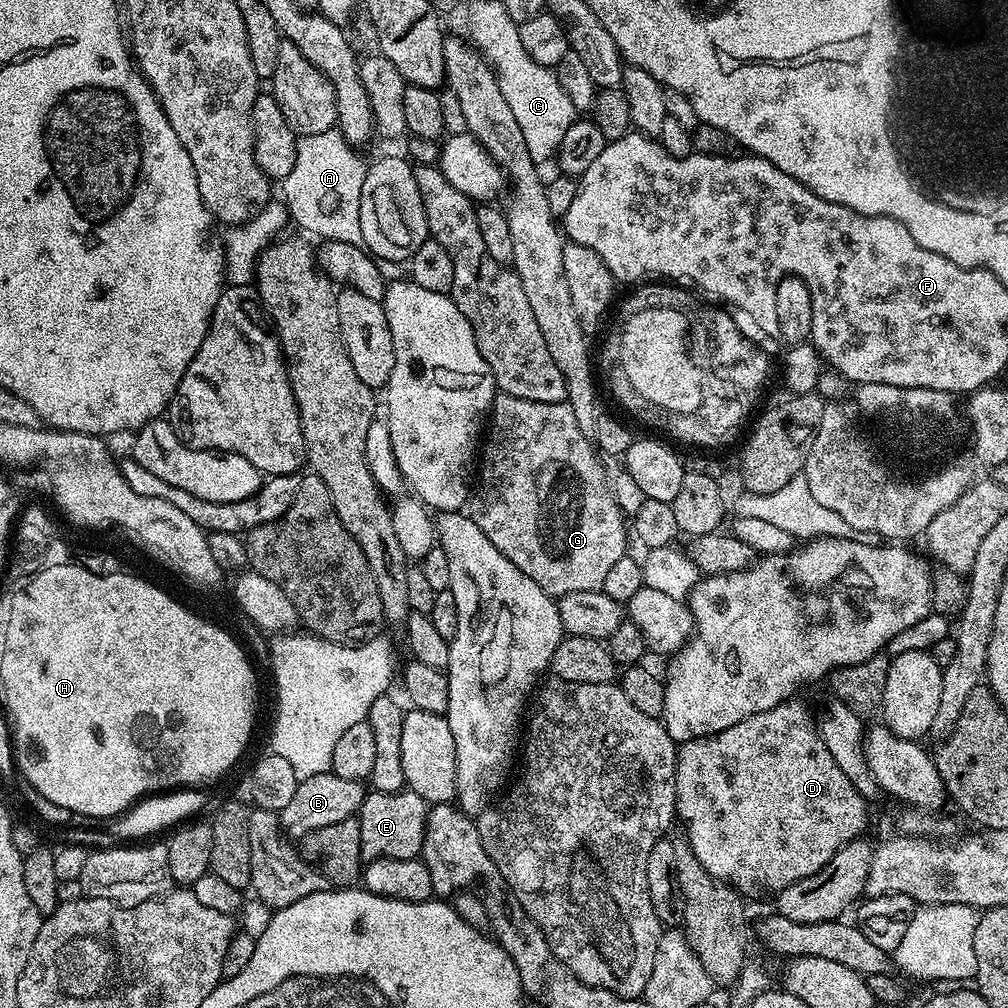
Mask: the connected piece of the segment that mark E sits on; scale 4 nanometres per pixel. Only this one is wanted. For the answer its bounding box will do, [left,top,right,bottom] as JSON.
[358,790,429,861]

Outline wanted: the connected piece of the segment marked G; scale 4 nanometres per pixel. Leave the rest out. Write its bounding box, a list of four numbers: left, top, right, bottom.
[470,394,630,598]

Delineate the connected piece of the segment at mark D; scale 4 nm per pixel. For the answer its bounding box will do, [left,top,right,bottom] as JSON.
[676,698,869,898]

